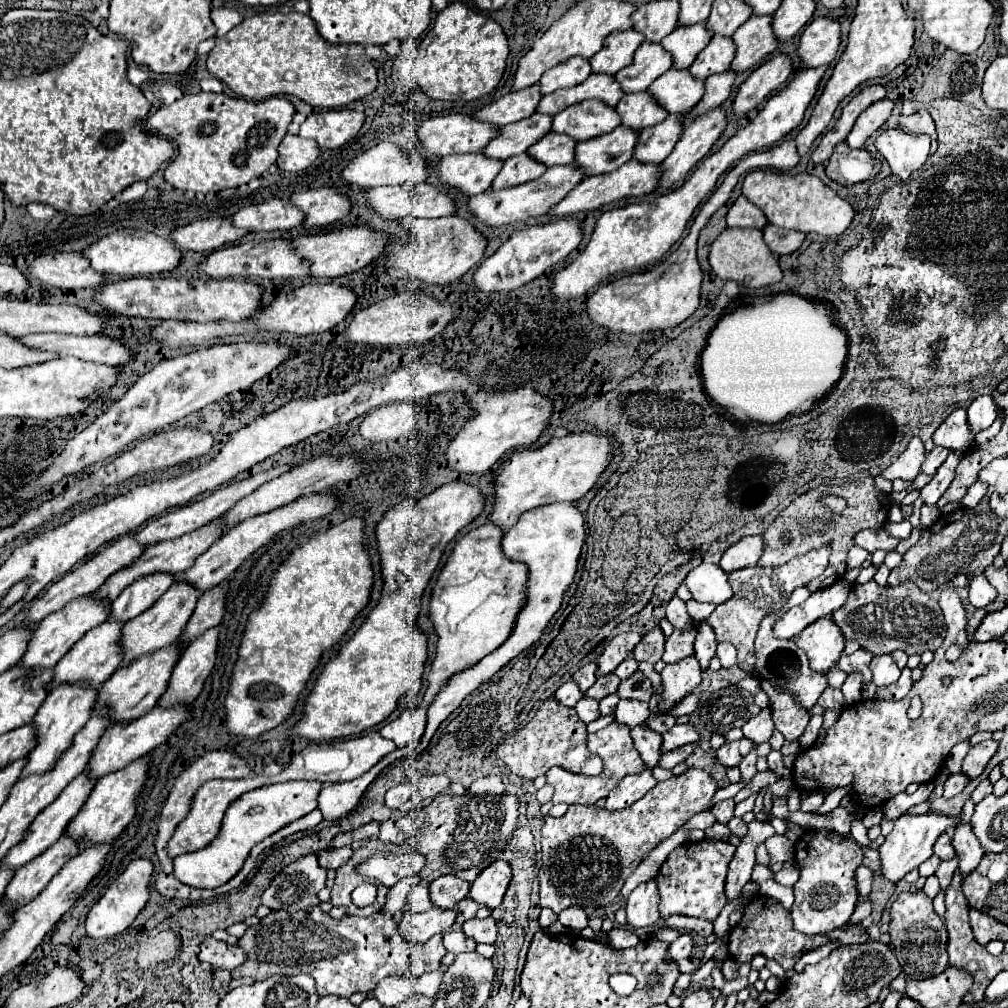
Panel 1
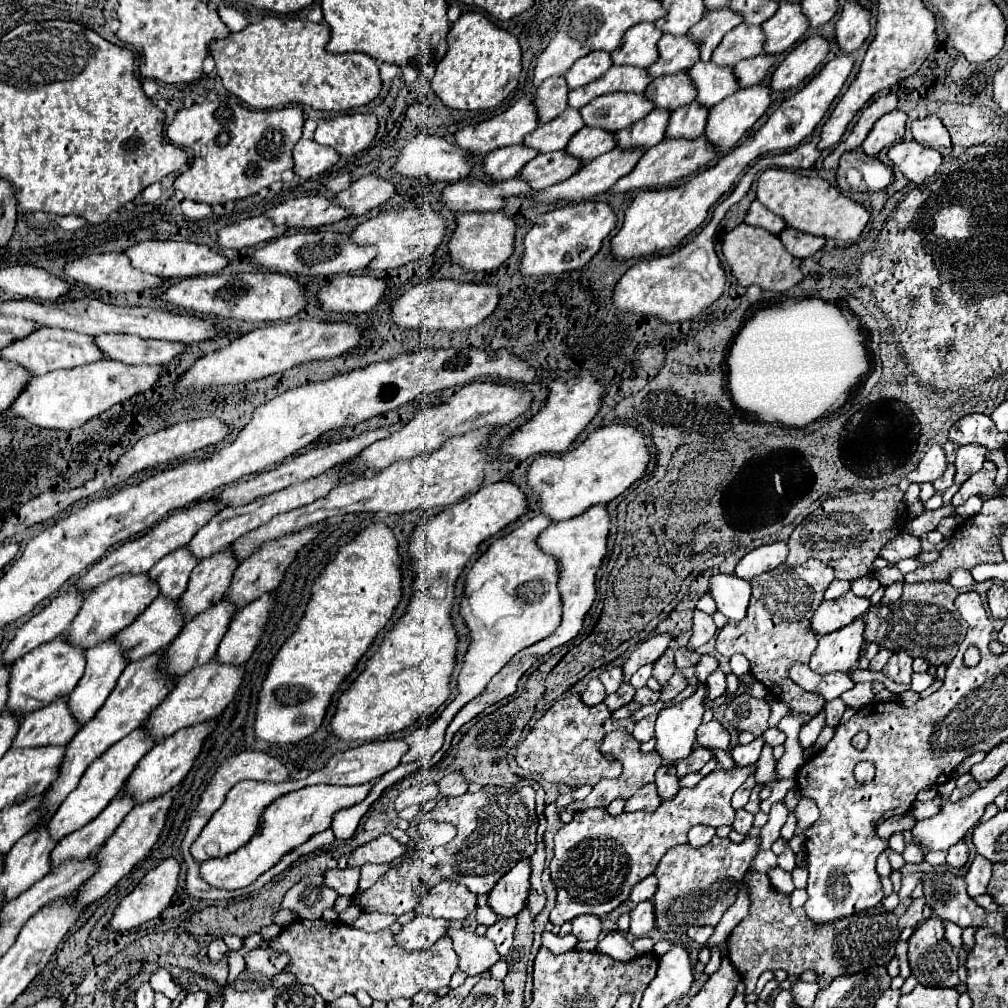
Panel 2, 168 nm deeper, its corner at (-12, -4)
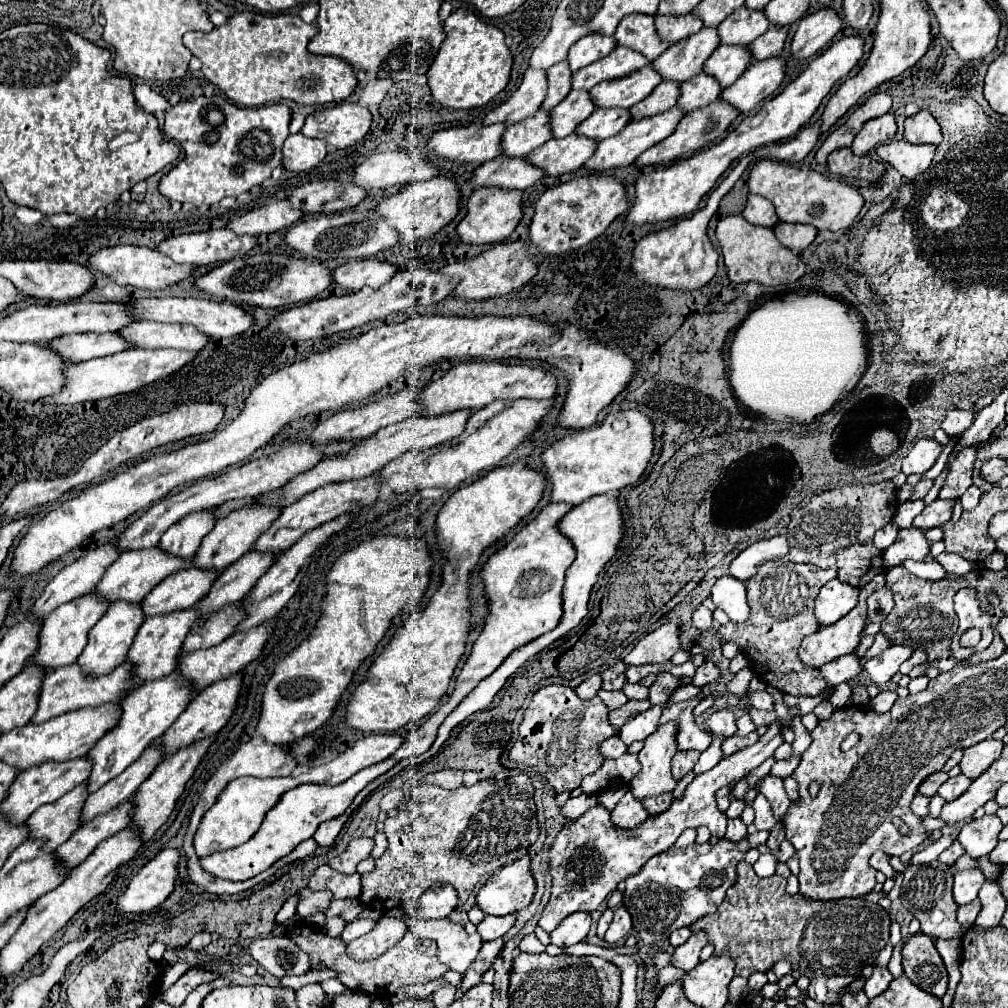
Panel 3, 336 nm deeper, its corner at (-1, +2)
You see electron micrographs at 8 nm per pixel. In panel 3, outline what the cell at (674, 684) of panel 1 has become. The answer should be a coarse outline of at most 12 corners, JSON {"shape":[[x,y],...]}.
{"shape":[[659,724],[643,740],[635,798],[673,790],[677,724]]}

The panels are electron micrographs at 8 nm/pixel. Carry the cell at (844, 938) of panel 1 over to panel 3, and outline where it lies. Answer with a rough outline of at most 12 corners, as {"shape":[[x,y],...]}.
{"shape":[[737,864],[705,930],[735,976],[787,960],[809,996],[875,964],[889,914],[865,898],[805,900]]}

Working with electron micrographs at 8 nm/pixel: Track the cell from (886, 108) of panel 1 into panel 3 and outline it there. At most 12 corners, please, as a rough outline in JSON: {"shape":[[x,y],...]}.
{"shape":[[893,112],[869,120],[851,144],[853,154],[889,142],[897,132]]}

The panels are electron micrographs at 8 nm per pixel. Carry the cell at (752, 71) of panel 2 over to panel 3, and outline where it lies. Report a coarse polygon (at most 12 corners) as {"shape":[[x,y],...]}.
{"shape":[[771,26],[749,44],[753,60],[779,56],[787,28]]}

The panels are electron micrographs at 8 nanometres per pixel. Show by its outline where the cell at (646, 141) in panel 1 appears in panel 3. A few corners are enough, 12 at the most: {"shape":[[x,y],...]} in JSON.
{"shape":[[701,72],[681,84],[683,114],[705,108],[721,94],[715,78]]}

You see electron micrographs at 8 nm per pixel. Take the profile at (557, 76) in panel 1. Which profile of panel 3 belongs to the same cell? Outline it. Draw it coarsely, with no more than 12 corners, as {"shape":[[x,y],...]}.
{"shape":[[589,34],[569,48],[573,72],[605,58],[613,36]]}

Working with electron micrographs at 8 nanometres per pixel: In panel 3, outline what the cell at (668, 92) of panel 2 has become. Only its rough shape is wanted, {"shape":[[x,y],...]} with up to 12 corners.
{"shape":[[715,28],[669,46],[651,66],[683,84],[703,70],[717,46]]}

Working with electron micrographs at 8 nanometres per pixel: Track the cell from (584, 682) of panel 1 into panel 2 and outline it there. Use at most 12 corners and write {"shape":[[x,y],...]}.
{"shape":[[606,668],[600,682],[614,694],[624,682],[622,668]]}

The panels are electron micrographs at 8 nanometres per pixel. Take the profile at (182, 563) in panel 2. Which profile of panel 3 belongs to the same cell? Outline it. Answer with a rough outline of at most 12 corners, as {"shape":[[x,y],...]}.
{"shape":[[211,510],[171,526],[159,548],[183,560],[195,556],[215,526]]}

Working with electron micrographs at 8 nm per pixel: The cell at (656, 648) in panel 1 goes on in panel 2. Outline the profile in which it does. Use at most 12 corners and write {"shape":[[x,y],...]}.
{"shape":[[668,652],[654,664],[652,676],[666,688],[676,670],[674,652]]}

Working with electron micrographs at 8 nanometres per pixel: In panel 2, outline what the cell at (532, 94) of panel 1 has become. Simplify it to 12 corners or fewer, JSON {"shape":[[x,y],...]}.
{"shape":[[552,76],[534,94],[540,122],[568,106],[564,76]]}

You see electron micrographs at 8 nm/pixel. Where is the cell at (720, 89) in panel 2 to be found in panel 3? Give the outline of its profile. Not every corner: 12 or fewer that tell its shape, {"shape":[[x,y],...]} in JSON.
{"shape":[[719,46],[703,72],[721,88],[733,84],[751,62],[745,46]]}

